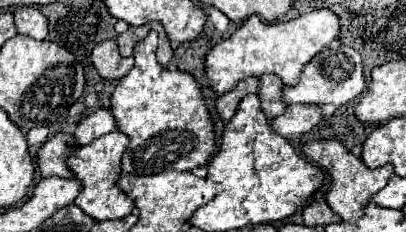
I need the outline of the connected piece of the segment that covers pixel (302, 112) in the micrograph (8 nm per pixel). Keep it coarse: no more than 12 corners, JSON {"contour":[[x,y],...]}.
{"contour":[[290,105],[272,119],[274,131],[294,137],[324,119],[320,105]]}

